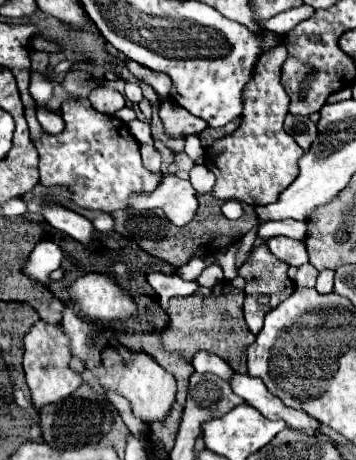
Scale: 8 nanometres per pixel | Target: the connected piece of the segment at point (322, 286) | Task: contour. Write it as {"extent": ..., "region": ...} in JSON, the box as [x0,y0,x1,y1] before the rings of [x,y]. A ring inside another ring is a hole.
{"extent":[316,270,334,294],"region":[[[322,270],[318,276],[318,282],[316,282],[316,290],[320,294],[332,292],[332,284],[334,284],[332,280],[334,280],[334,270]]]}

